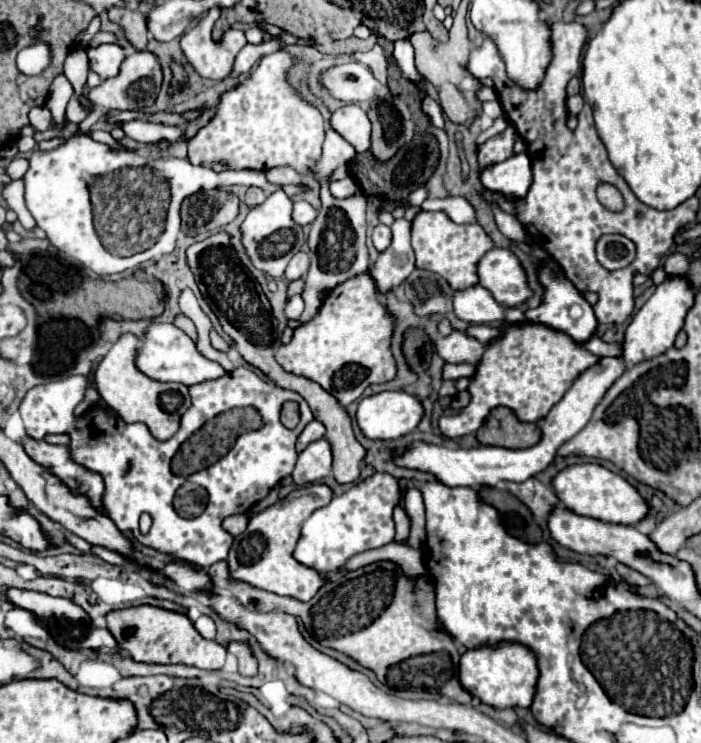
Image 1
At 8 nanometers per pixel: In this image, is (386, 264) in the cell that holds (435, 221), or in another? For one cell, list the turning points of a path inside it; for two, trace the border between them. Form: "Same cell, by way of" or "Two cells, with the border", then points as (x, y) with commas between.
Two cells, with the border (412, 222), (410, 243), (413, 247), (414, 255), (416, 258), (416, 269)

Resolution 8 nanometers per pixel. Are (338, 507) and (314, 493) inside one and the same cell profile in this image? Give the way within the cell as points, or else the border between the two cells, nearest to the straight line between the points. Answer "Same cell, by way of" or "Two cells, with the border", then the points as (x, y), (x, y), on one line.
Two cells, with the border (324, 574), (296, 561), (294, 553), (305, 520), (315, 510), (327, 506), (334, 498), (334, 495)

